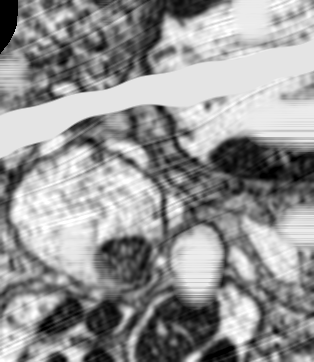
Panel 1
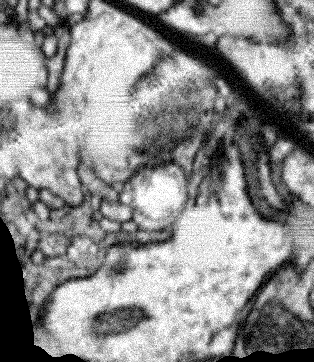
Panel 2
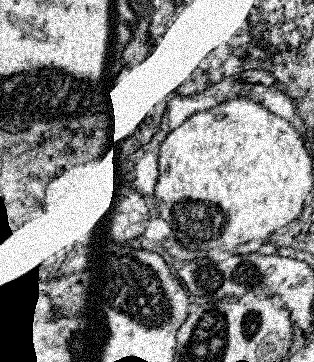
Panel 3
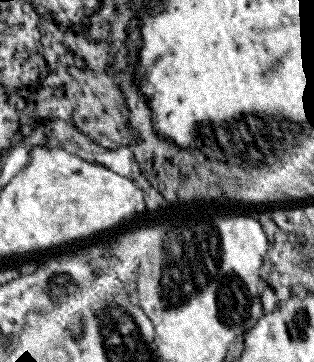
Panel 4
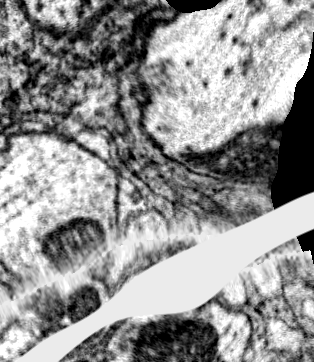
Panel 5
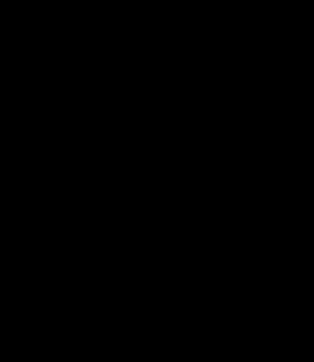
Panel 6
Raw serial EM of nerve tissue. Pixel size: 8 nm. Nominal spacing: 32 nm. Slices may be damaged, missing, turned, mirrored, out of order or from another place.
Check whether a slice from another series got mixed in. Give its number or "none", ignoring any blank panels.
2

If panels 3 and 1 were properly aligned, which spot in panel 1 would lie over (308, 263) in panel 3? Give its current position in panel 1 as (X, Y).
(8, 299)

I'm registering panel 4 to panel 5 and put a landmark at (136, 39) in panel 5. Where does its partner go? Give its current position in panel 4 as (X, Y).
(137, 35)

